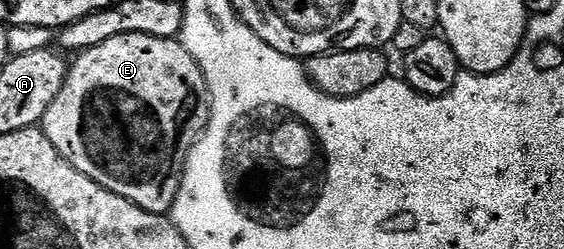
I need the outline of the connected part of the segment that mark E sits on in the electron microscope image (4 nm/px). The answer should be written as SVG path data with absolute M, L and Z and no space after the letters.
M145 34L114 36L110 40L106 40L106 44L98 44L89 50L79 51L75 55L75 58L71 65L69 65L68 78L64 81L64 86L58 92L54 104L50 104L50 108L44 114L44 121L42 123L44 134L50 140L50 144L54 144L54 148L58 148L61 156L74 169L85 174L90 180L94 180L102 188L106 188L110 192L114 192L118 196L130 200L138 208L142 208L146 212L167 215L171 211L173 204L175 204L176 197L180 191L180 182L184 178L184 162L187 160L188 154L192 150L192 146L195 144L197 138L208 127L210 99L208 96L208 85L204 79L202 68L196 63L194 56L190 56L190 52L186 52L186 48L179 40L146 36Z

